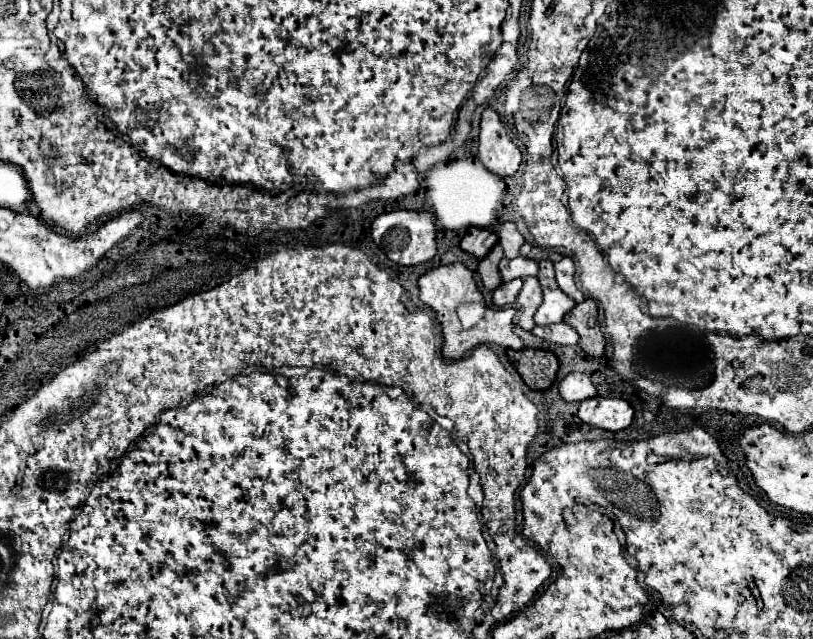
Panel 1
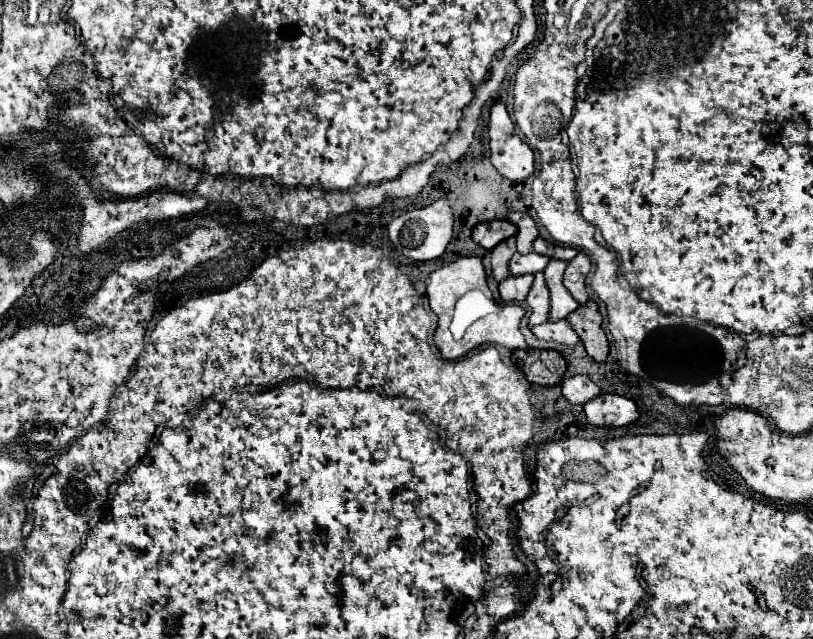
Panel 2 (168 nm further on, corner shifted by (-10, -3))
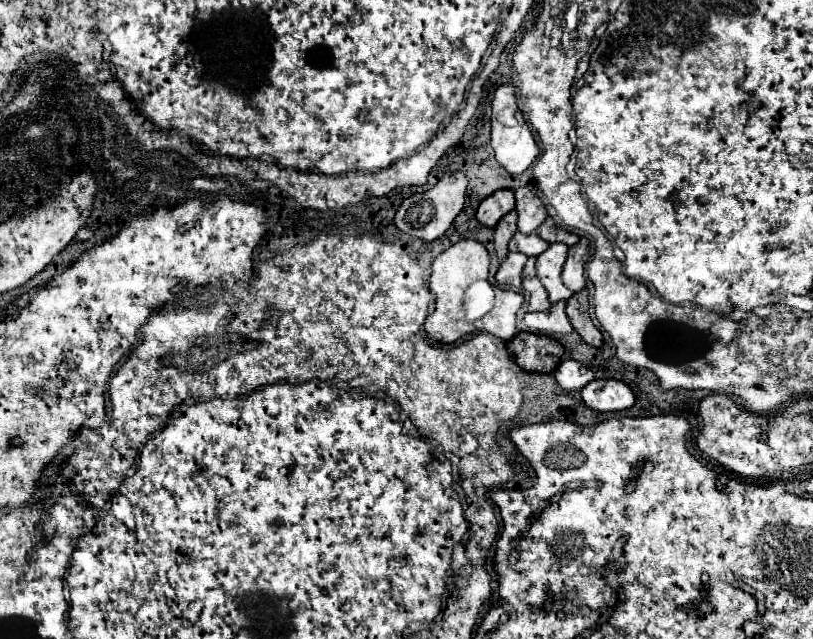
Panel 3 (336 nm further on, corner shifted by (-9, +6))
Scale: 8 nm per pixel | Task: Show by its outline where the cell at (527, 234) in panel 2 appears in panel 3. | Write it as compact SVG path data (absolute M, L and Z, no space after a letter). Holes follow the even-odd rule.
M528 187L516 189L514 197L516 197L516 213L518 213L518 231L530 235L544 223L548 213L542 201Z

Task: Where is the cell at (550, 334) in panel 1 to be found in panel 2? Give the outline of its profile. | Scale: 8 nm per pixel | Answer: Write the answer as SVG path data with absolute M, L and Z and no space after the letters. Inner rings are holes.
M565 320L545 322L545 324L539 324L539 326L533 326L531 332L541 340L553 340L553 342L567 344L567 346L573 346L573 344L579 342L579 336L575 334L575 330Z

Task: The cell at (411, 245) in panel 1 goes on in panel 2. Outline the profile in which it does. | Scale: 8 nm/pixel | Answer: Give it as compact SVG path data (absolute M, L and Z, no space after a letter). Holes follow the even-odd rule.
M439 198L437 202L433 202L425 208L405 212L399 218L391 220L389 238L395 244L395 248L409 260L419 260L419 262L435 260L445 252L445 248L453 236L453 224L455 224L455 218L453 218L453 208L449 206L449 200Z

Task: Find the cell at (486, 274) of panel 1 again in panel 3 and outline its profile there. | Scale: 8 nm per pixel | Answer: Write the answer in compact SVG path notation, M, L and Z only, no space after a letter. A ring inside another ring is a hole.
M516 211L502 217L500 223L494 229L494 247L496 247L496 255L498 255L500 261L506 259L508 243L514 237L514 233L516 233Z

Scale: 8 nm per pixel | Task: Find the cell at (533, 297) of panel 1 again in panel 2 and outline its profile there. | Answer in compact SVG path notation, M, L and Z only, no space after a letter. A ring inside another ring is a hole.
M543 272L535 274L533 286L527 296L527 304L531 306L531 318L529 318L529 328L535 324L543 324L549 318L549 290L543 280Z

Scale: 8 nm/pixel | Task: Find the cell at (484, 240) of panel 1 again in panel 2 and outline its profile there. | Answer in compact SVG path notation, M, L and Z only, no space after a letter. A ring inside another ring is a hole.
M493 220L493 222L481 222L473 228L473 240L481 244L483 248L491 250L499 242L503 242L509 236L517 234L517 226L509 220Z

